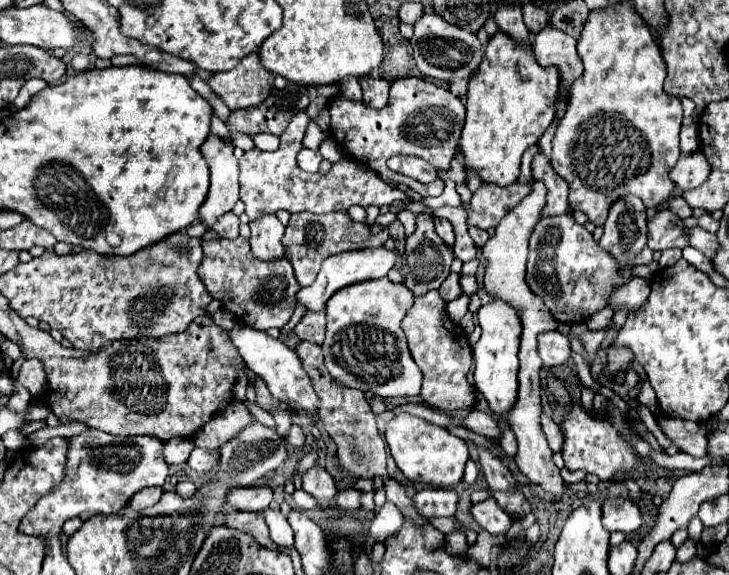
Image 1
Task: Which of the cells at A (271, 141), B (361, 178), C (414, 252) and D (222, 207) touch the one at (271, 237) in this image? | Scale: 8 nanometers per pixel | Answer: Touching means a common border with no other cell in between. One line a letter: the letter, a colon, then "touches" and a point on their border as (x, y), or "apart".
A: apart
B: touches (263, 214)
C: apart
D: apart

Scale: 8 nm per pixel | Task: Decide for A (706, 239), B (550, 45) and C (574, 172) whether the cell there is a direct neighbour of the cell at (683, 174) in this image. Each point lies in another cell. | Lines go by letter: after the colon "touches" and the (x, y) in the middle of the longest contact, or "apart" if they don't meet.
A: apart
B: apart
C: touches (670, 171)

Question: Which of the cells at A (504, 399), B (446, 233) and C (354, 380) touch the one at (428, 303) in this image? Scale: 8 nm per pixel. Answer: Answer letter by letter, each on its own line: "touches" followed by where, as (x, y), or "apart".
A: touches (471, 354)
B: apart
C: touches (408, 347)

